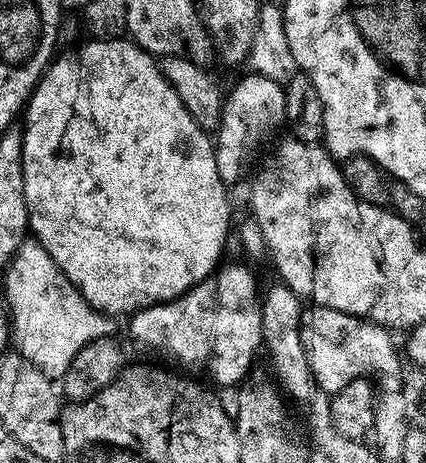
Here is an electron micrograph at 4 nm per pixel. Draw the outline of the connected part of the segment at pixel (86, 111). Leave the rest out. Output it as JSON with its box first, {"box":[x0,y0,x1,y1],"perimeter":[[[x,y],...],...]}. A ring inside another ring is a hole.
{"box":[22,37,228,317],"perimeter":[[[92,37],[89,40],[89,43],[53,58],[48,70],[40,76],[22,115],[22,173],[29,210],[28,225],[36,242],[46,249],[46,253],[50,253],[58,269],[95,311],[103,311],[113,317],[128,317],[152,303],[166,303],[185,295],[195,283],[201,283],[217,270],[224,242],[228,239],[228,195],[224,192],[227,191],[226,184],[220,180],[213,136],[203,131],[194,117],[190,117],[182,101],[178,101],[178,93],[174,93],[160,72],[159,62],[128,37]]]}

